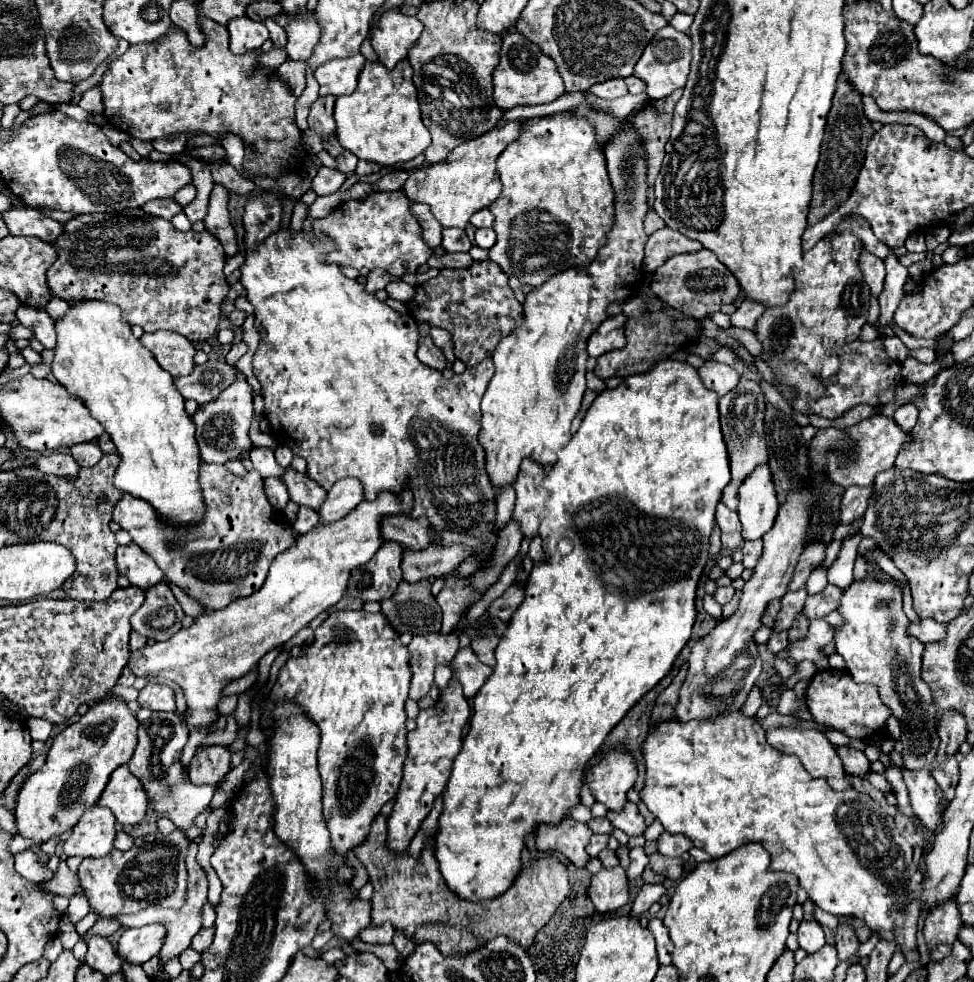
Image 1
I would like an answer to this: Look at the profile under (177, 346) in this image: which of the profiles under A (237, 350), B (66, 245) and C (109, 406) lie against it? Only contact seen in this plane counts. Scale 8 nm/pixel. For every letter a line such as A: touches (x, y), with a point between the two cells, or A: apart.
A: apart
B: touches (171, 331)
C: touches (155, 359)

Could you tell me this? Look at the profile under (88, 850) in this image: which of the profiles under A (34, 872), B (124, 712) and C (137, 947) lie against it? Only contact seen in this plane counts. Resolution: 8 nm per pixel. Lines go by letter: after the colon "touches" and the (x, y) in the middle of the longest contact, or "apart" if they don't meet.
A: apart
B: touches (80, 817)
C: apart

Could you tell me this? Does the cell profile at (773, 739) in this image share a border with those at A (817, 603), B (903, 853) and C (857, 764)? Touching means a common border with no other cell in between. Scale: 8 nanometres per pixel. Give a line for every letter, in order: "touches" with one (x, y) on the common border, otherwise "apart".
A: apart
B: touches (803, 765)
C: touches (841, 761)

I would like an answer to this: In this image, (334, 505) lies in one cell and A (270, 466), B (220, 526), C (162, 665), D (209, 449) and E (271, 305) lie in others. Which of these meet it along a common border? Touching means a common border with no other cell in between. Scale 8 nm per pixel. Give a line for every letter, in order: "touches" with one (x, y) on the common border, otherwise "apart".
A: apart
B: apart
C: touches (344, 515)
D: apart
E: touches (354, 478)

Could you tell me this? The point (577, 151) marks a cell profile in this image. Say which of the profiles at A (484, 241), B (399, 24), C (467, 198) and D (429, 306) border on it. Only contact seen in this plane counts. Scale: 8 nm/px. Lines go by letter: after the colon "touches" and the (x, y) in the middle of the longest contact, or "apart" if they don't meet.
A: touches (496, 238)
B: apart
C: touches (496, 163)
D: touches (498, 267)

